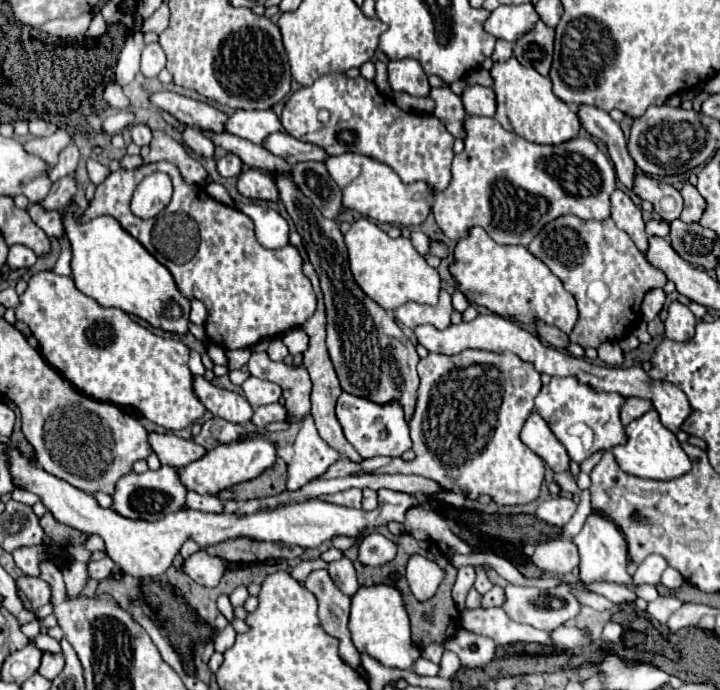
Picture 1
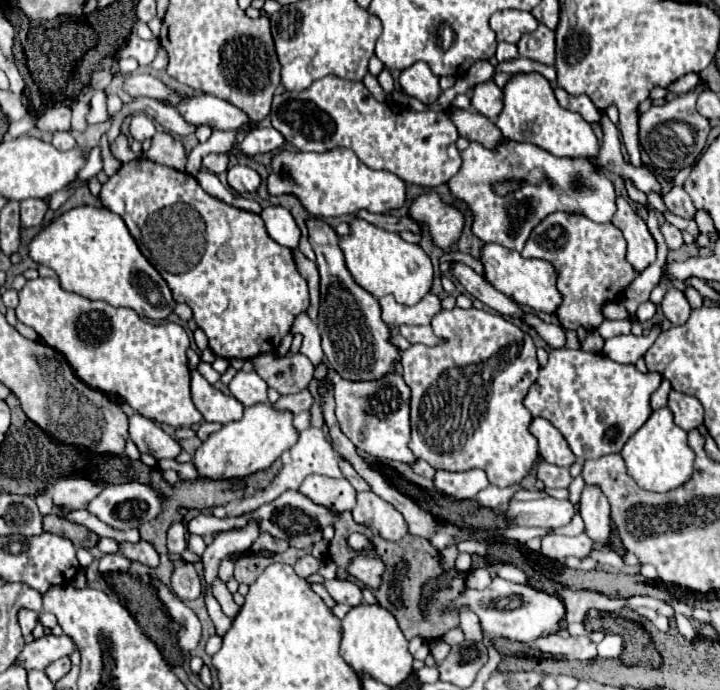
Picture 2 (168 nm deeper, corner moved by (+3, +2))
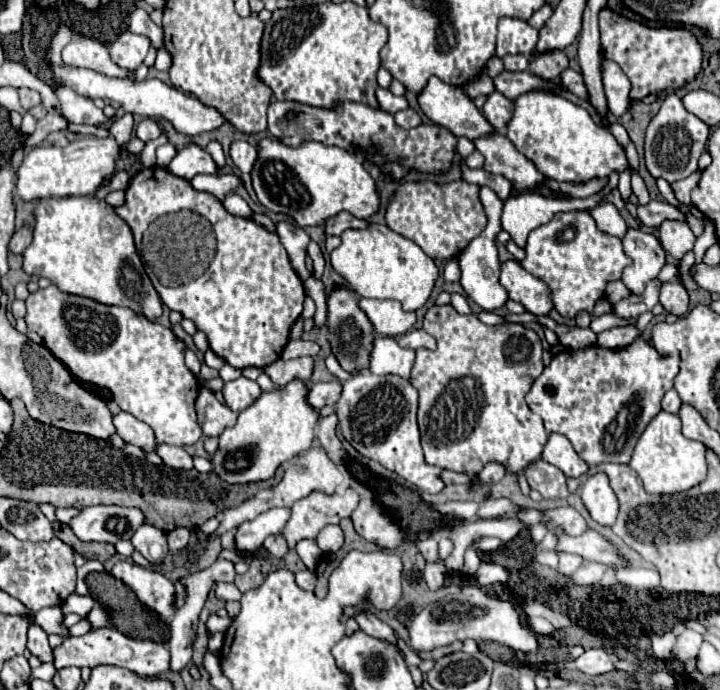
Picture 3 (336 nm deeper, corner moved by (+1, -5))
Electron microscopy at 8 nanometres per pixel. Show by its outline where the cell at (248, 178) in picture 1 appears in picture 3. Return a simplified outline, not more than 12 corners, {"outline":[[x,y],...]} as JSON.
{"outline":[[195,175],[191,185],[217,199],[241,187],[237,175]]}

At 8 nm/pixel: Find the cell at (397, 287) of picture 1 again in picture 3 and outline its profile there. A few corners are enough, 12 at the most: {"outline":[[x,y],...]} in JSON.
{"outline":[[387,225],[347,229],[333,269],[361,297],[417,311],[439,269]]}

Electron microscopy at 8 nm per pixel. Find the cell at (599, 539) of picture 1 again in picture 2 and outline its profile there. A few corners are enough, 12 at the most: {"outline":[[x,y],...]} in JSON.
{"outline":[[585,486],[581,516],[599,550],[609,544],[611,508],[599,486]]}

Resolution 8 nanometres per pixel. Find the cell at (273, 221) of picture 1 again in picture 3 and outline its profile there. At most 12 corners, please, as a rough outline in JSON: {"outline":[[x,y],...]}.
{"outline":[[287,221],[275,223],[297,275],[307,281],[309,235]]}

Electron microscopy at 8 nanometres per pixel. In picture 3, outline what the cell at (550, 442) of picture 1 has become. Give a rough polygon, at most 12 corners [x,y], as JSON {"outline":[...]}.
{"outline":[[549,435],[541,459],[567,477],[583,477],[589,465],[569,439]]}

